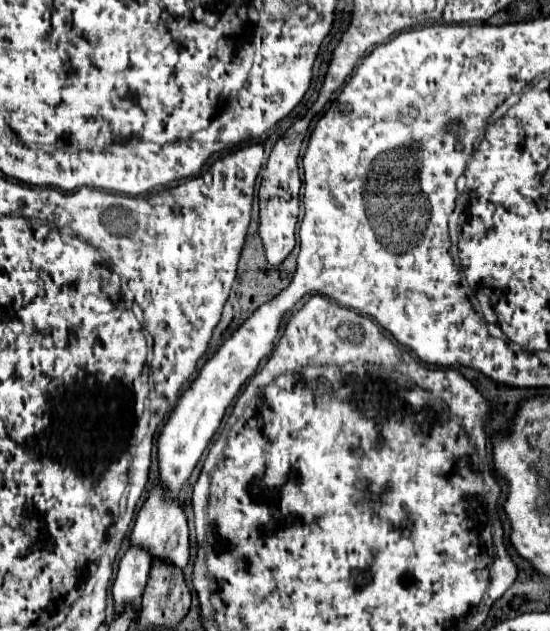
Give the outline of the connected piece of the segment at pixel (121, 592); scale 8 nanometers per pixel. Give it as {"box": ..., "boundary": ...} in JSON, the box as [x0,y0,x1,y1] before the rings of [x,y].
{"box":[112,545,152,613],"boundary":[[[132,545],[124,553],[112,585],[116,613],[120,613],[126,603],[136,603],[142,597],[148,581],[150,563],[152,561],[150,561],[148,549],[142,549],[142,545]]]}

